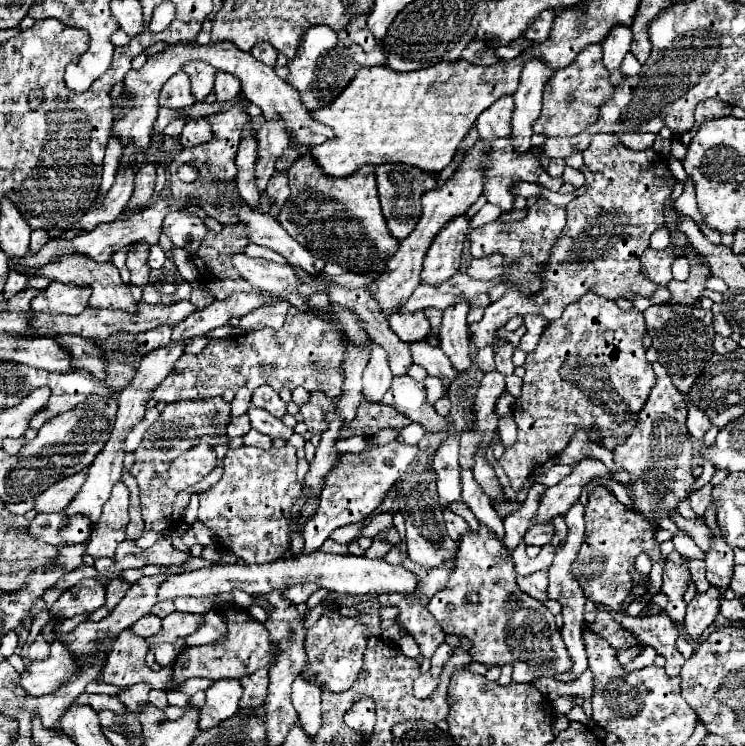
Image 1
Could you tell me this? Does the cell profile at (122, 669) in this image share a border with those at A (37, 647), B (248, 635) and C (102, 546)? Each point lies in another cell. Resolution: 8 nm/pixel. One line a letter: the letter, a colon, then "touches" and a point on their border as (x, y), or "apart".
A: apart
B: touches (171, 675)
C: apart

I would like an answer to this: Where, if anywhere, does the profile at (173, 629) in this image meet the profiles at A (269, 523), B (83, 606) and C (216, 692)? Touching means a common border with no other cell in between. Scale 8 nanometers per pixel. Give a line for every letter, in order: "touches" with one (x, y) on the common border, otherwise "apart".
A: apart
B: apart
C: apart

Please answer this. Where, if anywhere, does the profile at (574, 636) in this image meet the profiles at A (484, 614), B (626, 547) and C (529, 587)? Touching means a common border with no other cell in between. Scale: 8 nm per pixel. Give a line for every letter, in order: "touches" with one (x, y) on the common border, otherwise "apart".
A: touches (566, 648)
B: touches (576, 555)
C: touches (547, 585)

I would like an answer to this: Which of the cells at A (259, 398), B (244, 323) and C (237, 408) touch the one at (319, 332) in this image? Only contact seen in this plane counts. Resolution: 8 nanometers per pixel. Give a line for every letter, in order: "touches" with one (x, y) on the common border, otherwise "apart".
A: touches (268, 386)
B: touches (267, 327)
C: touches (244, 386)

